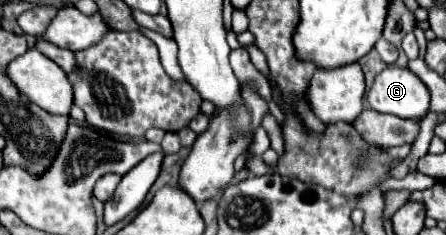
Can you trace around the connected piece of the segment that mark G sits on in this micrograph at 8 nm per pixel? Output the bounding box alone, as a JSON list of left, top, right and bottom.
[367,66,429,120]

